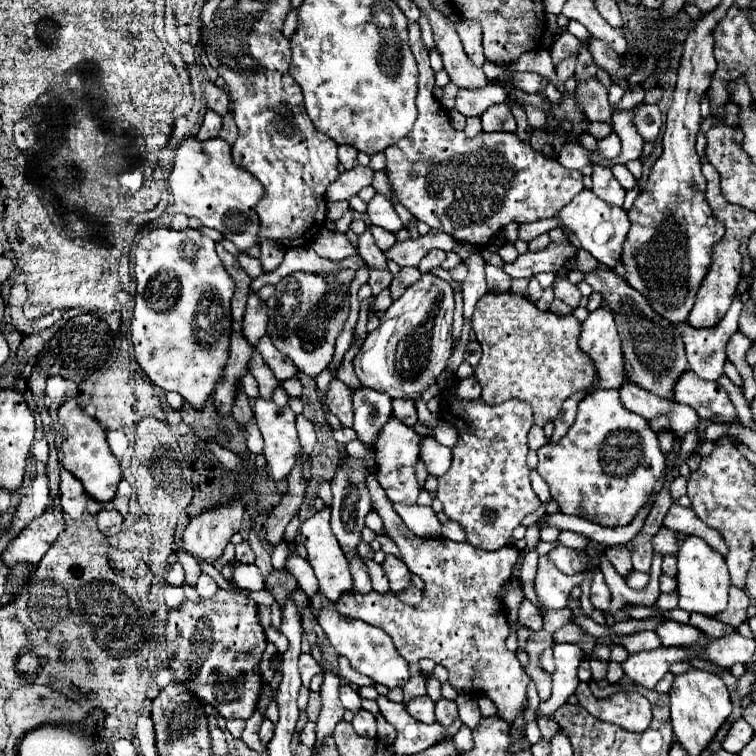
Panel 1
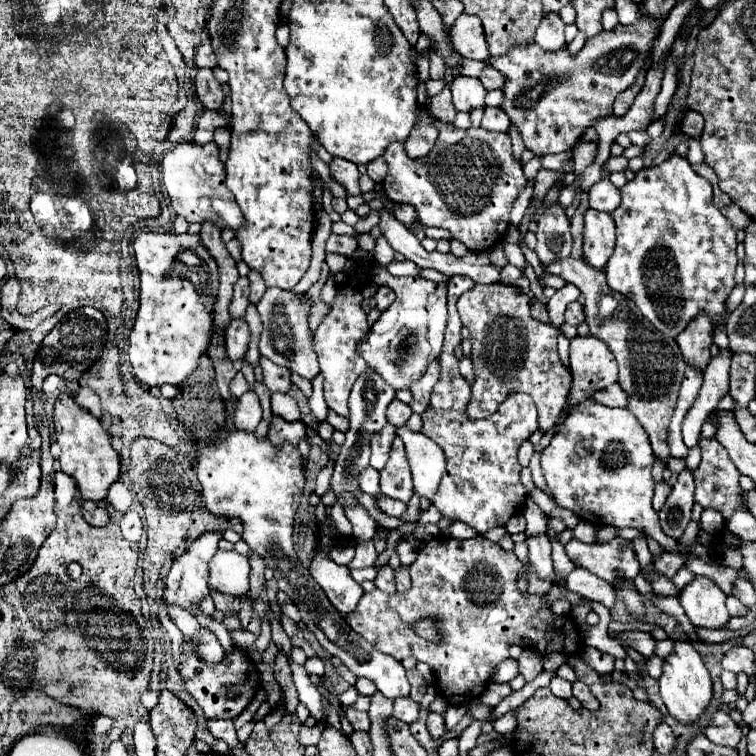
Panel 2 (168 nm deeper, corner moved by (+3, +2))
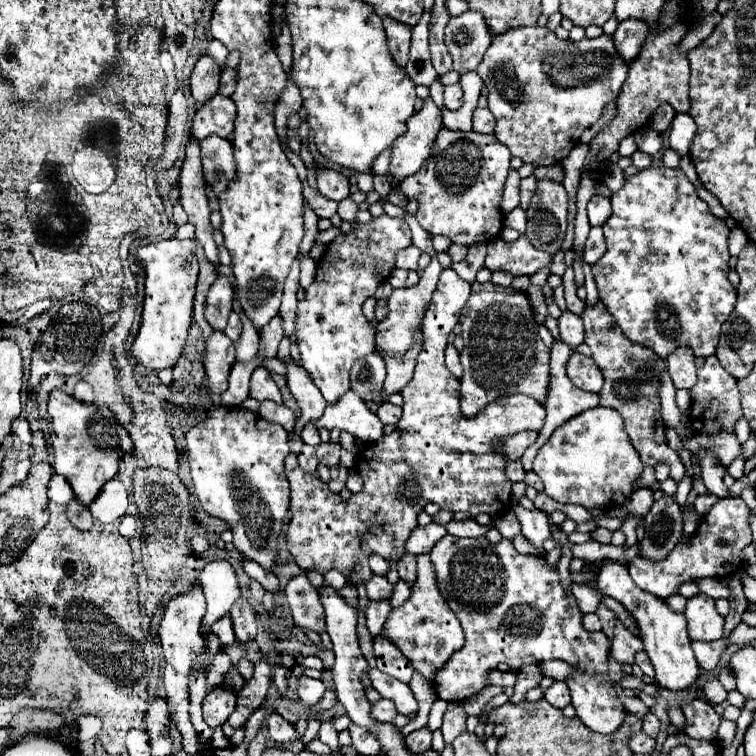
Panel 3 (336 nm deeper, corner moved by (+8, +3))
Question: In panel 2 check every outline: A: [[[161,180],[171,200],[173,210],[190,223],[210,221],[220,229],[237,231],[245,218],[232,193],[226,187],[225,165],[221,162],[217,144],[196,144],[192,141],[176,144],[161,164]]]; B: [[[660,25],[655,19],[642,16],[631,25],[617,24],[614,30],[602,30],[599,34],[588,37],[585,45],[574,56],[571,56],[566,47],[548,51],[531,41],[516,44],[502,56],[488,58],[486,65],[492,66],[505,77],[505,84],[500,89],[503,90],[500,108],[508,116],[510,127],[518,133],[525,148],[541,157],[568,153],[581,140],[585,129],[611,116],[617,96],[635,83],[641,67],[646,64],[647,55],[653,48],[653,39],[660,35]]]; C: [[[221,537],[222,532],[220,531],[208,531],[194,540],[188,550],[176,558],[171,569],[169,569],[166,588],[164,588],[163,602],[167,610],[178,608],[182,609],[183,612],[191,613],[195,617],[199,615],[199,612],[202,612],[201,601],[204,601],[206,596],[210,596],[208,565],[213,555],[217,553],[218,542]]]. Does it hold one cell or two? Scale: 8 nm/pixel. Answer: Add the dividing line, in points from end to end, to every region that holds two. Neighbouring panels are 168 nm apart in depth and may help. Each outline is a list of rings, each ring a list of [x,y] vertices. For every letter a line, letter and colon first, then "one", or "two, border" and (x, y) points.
A: one
B: one
C: one

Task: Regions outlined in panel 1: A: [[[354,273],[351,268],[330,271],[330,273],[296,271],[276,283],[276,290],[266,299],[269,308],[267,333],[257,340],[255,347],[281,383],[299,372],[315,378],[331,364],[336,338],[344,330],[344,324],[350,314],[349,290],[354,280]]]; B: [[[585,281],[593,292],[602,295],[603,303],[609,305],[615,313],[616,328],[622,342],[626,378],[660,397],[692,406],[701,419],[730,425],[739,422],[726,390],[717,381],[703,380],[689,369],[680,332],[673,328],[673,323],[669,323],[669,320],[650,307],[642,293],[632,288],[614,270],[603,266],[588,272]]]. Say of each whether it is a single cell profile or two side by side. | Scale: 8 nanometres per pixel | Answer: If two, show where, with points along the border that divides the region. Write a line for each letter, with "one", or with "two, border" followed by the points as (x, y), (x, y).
A: two, border (266, 333), (282, 352), (299, 371)
B: two, border (689, 369), (683, 371), (675, 379), (669, 393), (671, 398)

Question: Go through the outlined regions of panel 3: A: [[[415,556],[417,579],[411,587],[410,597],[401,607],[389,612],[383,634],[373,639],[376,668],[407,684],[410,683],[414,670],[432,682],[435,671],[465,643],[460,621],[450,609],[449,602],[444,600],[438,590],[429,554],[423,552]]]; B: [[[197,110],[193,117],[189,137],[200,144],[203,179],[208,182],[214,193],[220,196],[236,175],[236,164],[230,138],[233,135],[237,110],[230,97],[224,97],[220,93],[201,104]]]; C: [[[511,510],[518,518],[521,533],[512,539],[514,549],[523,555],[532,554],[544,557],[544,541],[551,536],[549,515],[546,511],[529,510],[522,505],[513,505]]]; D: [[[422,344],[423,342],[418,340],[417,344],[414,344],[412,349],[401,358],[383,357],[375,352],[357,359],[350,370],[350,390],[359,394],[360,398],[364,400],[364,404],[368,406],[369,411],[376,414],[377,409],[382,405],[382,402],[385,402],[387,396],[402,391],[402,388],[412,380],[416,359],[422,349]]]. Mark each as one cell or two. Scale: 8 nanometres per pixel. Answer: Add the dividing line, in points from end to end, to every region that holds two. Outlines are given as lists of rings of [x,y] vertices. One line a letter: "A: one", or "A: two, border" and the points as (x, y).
A: two, border (382, 634), (408, 659), (411, 666), (415, 669)
B: two, border (229, 139), (224, 136), (211, 134), (198, 141)
C: two, border (521, 532), (537, 548), (544, 551)
D: two, border (384, 357), (386, 376), (383, 381), (383, 393), (386, 396)

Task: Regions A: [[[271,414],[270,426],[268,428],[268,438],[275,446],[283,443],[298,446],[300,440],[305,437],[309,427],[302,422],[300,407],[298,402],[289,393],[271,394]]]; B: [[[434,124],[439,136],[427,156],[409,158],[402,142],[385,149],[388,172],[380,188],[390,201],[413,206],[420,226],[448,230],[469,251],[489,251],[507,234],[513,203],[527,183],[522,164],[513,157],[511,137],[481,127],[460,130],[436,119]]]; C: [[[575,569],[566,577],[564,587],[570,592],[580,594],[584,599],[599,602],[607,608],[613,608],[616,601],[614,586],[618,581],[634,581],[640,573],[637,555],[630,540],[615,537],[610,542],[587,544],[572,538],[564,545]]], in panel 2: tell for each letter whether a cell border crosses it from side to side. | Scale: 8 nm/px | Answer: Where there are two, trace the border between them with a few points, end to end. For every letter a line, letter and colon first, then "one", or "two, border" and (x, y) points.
A: two, border (273, 415), (288, 421), (300, 420)
B: one
C: two, border (575, 567), (588, 569), (613, 587)

